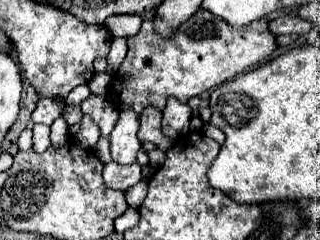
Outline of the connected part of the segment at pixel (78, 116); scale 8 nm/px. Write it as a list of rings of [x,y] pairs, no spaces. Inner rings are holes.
[[[68,105],[68,107],[63,110],[62,116],[70,127],[73,124],[79,123],[81,121],[83,113],[80,106]]]

